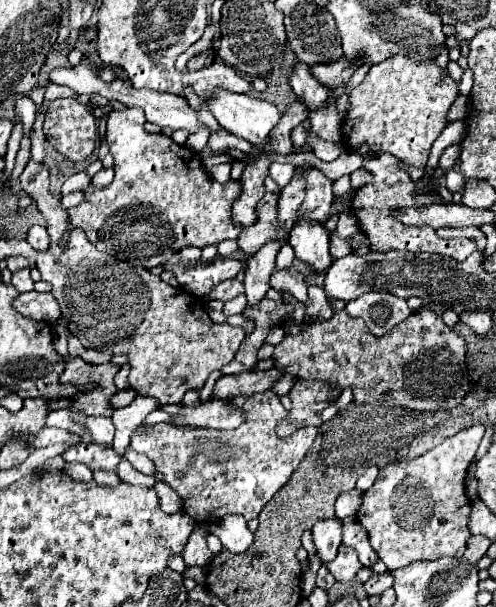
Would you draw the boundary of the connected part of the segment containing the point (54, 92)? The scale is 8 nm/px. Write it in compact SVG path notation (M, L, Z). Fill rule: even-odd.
M48 82L48 84L46 84L46 94L44 94L44 106L42 106L42 110L46 110L46 104L48 104L50 100L66 98L66 96L76 98L76 94L67 86L58 86L58 84L54 84L54 82Z

